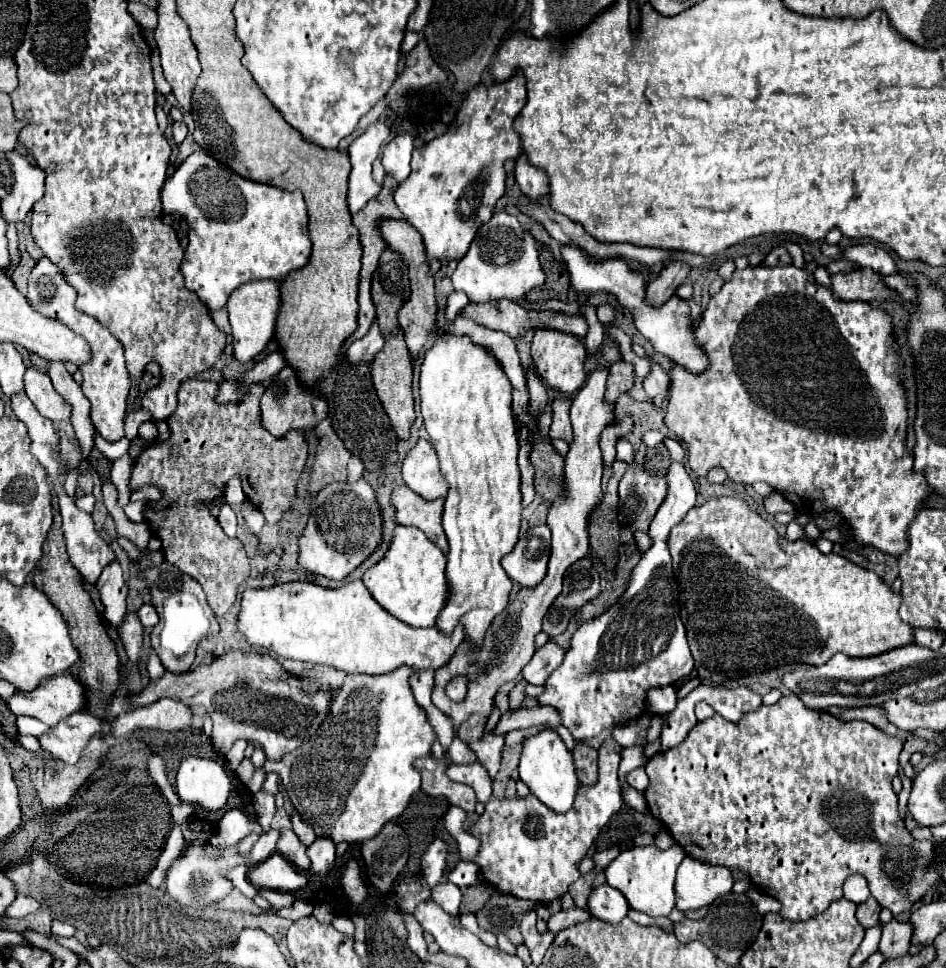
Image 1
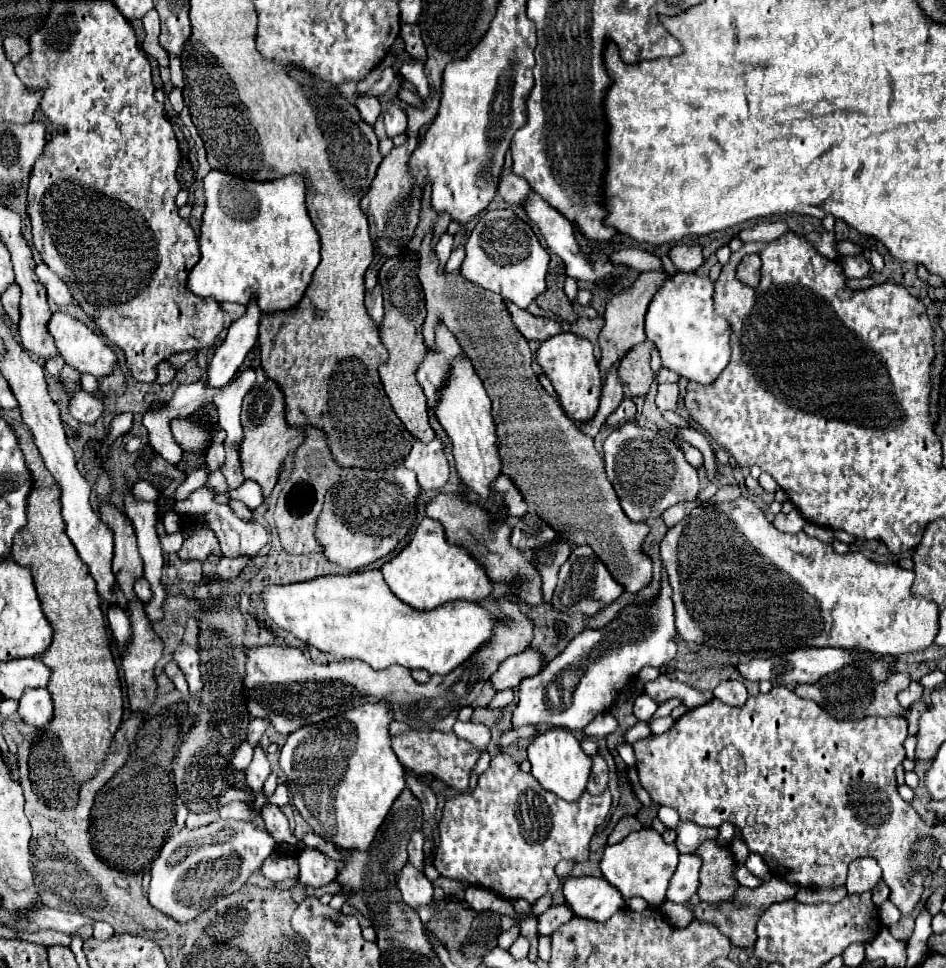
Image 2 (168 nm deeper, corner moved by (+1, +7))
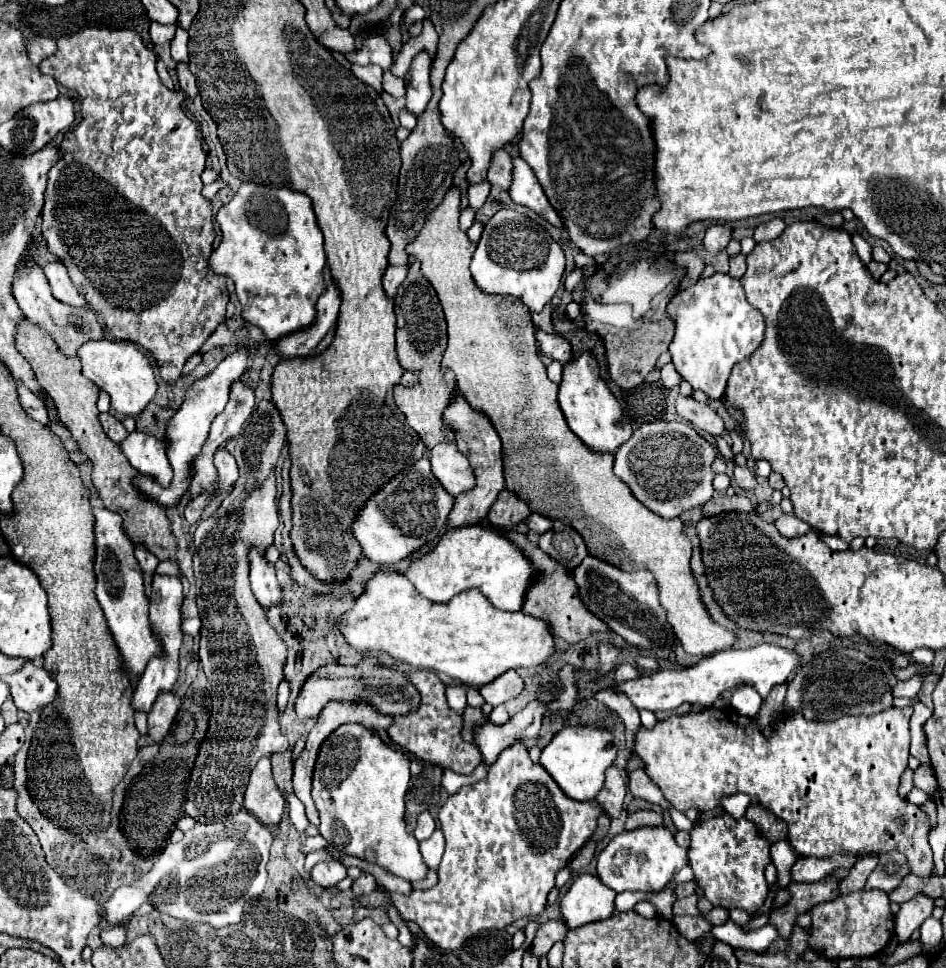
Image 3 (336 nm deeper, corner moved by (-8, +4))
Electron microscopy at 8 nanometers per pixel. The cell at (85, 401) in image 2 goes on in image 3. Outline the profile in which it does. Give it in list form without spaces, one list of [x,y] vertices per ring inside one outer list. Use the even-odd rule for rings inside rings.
[[[105,412],[105,414],[99,414],[99,422],[103,424],[103,430],[105,430],[105,434],[113,440],[113,442],[117,442],[117,444],[121,444],[125,438],[127,438],[127,430],[123,428],[123,424],[113,416],[113,414],[109,414],[109,412]]]

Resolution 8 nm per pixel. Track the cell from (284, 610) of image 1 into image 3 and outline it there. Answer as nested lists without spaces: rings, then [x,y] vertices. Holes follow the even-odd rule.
[[[377,572],[367,580],[353,608],[333,622],[357,652],[379,650],[413,668],[435,670],[469,686],[485,686],[509,668],[531,668],[553,652],[553,636],[543,620],[523,612],[493,608],[477,590],[465,590],[445,604],[433,604],[413,592],[403,574]]]

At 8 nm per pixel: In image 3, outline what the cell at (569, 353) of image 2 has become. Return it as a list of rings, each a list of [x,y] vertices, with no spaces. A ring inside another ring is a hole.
[[[581,352],[577,358],[563,364],[563,380],[559,384],[559,406],[565,414],[569,428],[593,450],[597,452],[615,452],[625,440],[629,440],[633,428],[623,424],[621,406],[611,394],[609,386],[601,378],[597,358],[593,352]]]

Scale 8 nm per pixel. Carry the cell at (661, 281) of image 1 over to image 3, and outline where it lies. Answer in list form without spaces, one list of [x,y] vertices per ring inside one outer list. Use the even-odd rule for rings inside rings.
[[[711,224],[703,238],[703,248],[709,252],[709,256],[715,256],[719,250],[725,250],[731,240],[731,228],[725,224]]]

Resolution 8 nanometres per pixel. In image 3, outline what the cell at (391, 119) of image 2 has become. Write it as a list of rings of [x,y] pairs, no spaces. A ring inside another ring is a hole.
[[[419,54],[417,58],[413,58],[413,64],[405,76],[405,84],[407,84],[405,108],[415,116],[425,112],[427,102],[431,98],[429,68],[431,68],[431,58],[427,54]]]

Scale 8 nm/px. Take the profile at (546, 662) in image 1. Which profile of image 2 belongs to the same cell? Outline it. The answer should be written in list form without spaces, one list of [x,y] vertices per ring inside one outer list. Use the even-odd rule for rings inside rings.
[[[526,649],[524,653],[516,653],[510,655],[508,659],[504,659],[496,673],[490,677],[490,683],[496,691],[504,691],[504,689],[514,689],[520,685],[520,681],[524,677],[532,677],[540,671],[542,667],[542,655],[538,651]]]

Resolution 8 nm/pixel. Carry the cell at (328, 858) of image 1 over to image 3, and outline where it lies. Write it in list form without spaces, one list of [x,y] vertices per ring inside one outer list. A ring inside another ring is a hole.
[[[329,860],[329,862],[317,862],[311,870],[311,878],[315,884],[323,886],[323,888],[333,888],[339,880],[343,880],[347,876],[347,870],[341,862],[337,860]]]

